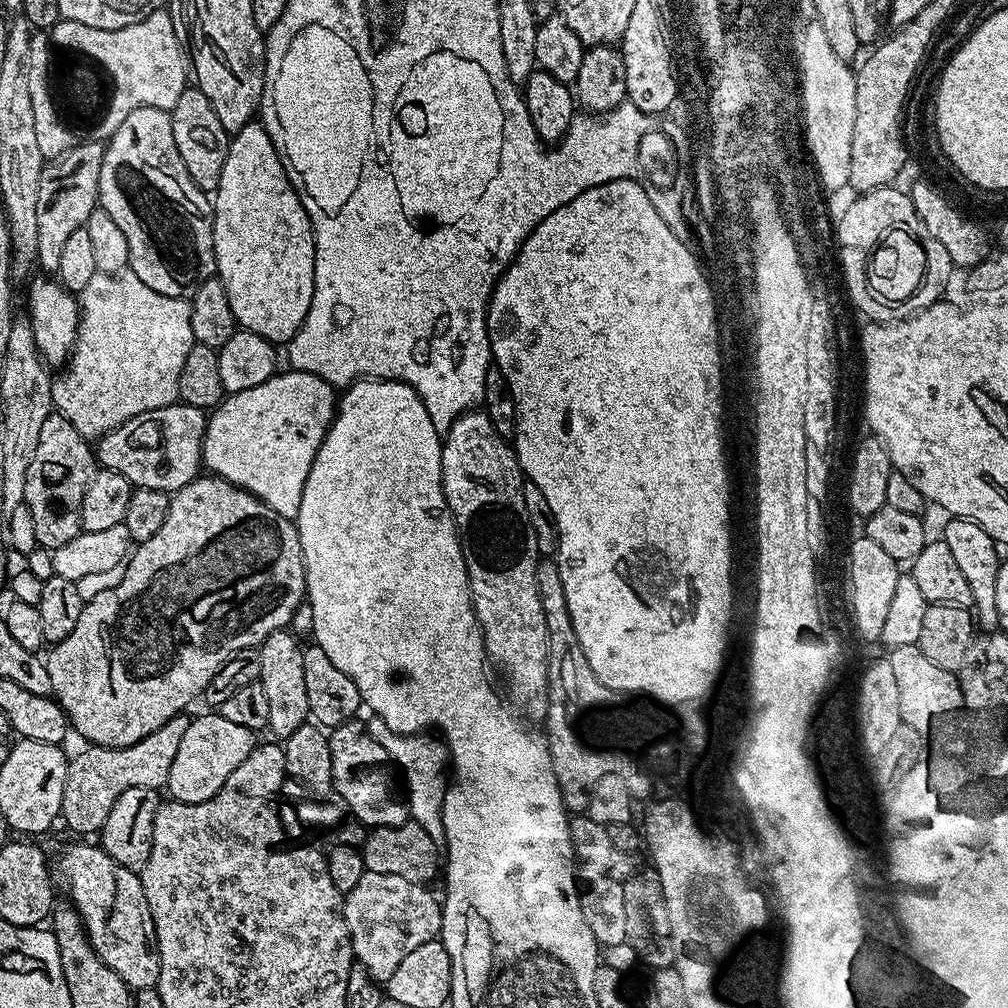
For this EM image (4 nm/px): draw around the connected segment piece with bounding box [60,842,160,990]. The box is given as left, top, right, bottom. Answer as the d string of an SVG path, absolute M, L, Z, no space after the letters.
M96 842L70 845L60 856L60 868L68 879L71 903L80 913L84 929L88 931L90 942L102 962L106 962L106 966L110 966L110 970L114 970L114 974L118 974L118 978L122 978L129 989L155 988L160 973L160 955L156 945L154 918L150 914L150 906L146 902L139 875L114 862L114 858L110 858L110 854L106 854L106 850Z

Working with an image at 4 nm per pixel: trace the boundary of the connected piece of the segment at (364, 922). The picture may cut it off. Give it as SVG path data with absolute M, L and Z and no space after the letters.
M365 871L358 886L354 886L354 890L350 890L344 896L344 917L352 939L352 955L358 961L359 967L363 968L373 980L388 981L390 974L398 970L406 954L422 946L422 942L430 942L439 937L442 904L437 893L435 896L432 890L431 887L418 882L406 882L406 878L398 878L398 874L374 874Z

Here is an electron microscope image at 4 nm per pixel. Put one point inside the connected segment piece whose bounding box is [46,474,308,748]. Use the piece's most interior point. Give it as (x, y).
(225, 571)

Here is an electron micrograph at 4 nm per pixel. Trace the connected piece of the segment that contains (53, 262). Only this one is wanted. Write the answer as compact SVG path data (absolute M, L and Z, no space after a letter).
M87 142L81 146L73 146L60 156L51 157L42 170L42 186L38 189L38 254L36 255L39 267L45 268L45 273L55 274L58 270L58 261L62 255L62 245L70 239L74 230L87 225L90 214L98 206L100 198L100 175L104 161L105 145L100 142Z

